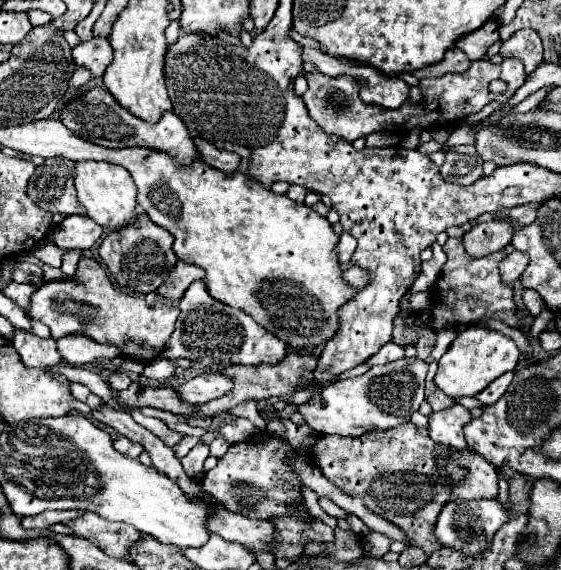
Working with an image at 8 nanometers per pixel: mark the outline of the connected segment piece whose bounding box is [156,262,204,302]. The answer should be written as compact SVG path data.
M178 262L174 266L174 270L170 272L168 280L156 290L162 298L166 300L180 300L182 294L188 290L188 286L196 280L202 280L204 278L204 272L200 266L192 266L192 264L186 264L186 262Z

